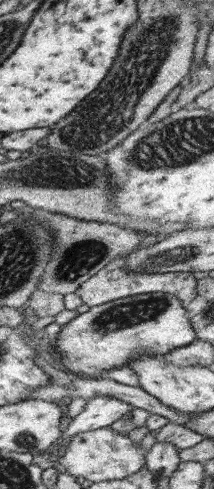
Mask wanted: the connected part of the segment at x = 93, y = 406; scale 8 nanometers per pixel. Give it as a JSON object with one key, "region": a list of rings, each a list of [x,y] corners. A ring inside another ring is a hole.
{"region":[[[95,395],[87,398],[83,410],[70,418],[61,431],[62,437],[71,437],[77,433],[87,432],[108,426],[132,407],[130,403],[119,401],[106,395]]]}

